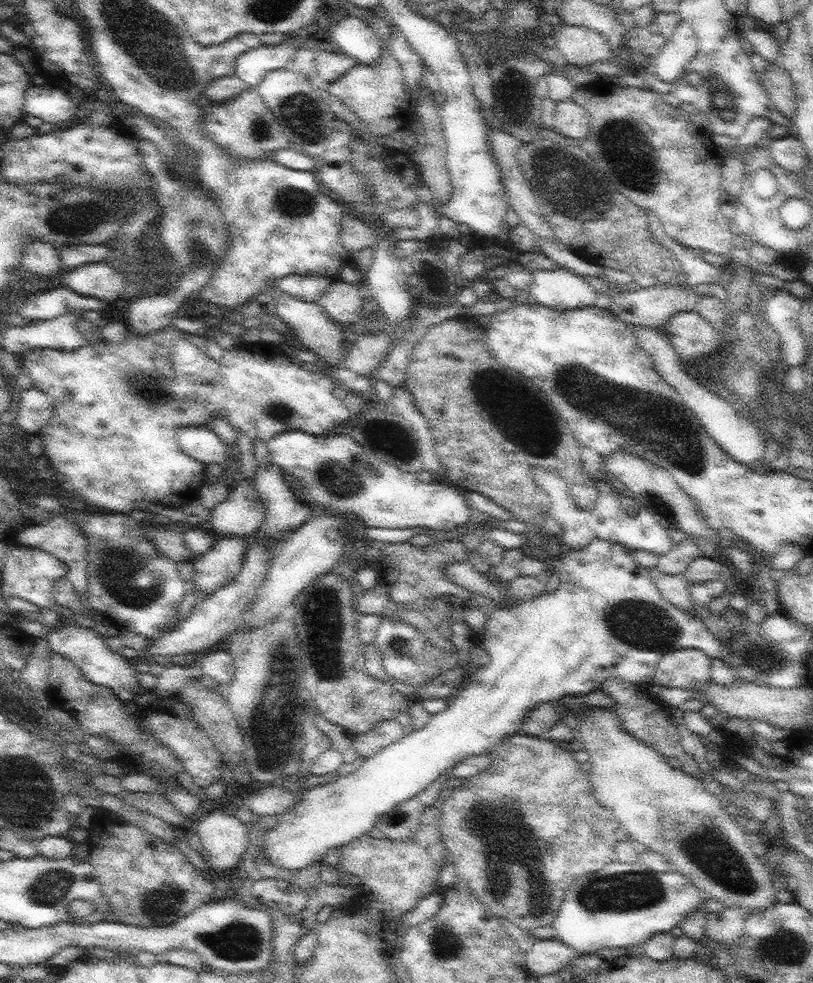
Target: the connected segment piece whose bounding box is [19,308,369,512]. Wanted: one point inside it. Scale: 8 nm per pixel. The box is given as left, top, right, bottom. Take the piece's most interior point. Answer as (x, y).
(112, 439)

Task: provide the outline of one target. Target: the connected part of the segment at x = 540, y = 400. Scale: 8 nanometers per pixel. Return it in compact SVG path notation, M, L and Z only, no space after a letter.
M464 315L436 324L420 338L407 366L403 388L412 394L421 414L428 421L434 438L434 450L446 469L446 477L441 480L449 480L452 486L466 493L479 492L507 510L514 516L513 520L528 523L543 518L551 507L551 498L540 490L531 472L534 466L541 466L567 482L571 497L580 510L591 509L598 498L598 487L584 469L580 442L532 379L528 380L527 376L494 358L487 345L485 330L477 318Z

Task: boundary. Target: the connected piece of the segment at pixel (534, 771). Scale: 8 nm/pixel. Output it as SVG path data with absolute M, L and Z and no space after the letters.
M524 730L500 741L500 745L489 750L487 755L492 759L488 768L484 772L464 778L460 781L457 788L454 788L452 794L440 805L441 821L440 830L444 839L448 859L455 864L456 872L469 884L474 894L485 904L499 919L506 918L522 930L534 930L534 928L542 928L542 926L550 926L553 920L556 920L560 907L565 899L570 885L584 874L590 874L602 870L607 864L616 860L614 848L618 844L618 835L621 826L616 820L611 809L602 807L596 801L596 793L590 784L588 771L580 768L580 763L574 757L574 745L566 749L558 747L556 743L550 741L545 736L532 736Z

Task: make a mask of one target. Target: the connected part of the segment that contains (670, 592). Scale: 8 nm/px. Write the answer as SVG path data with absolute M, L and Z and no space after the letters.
M652 567L649 573L664 598L667 598L684 610L693 612L695 595L691 592L690 584L684 573L669 575L661 573L658 567Z

